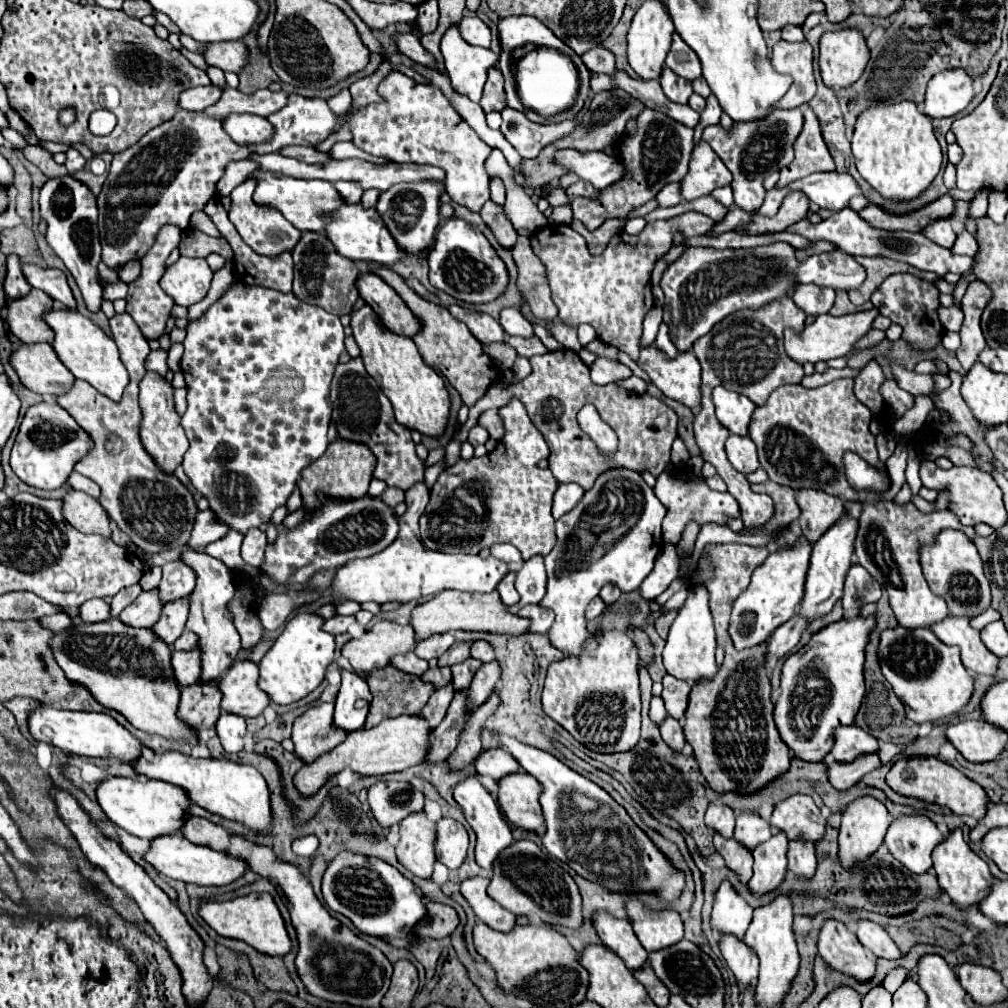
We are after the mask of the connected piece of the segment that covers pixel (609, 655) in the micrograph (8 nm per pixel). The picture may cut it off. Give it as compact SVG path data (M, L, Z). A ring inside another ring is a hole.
M617 601L607 605L607 611L601 615L599 629L581 647L581 653L577 657L563 657L547 669L543 711L565 727L579 743L597 753L629 751L639 741L639 653L631 637L631 617L637 611L637 603Z

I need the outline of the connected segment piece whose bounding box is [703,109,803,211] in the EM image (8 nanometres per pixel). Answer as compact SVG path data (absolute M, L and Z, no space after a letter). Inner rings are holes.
M773 109L769 117L763 117L761 121L743 121L741 125L733 123L731 129L725 129L723 125L709 125L703 129L703 141L713 147L713 151L721 157L721 161L737 179L737 207L745 211L757 211L761 207L765 199L763 179L793 161L793 141L799 137L801 129L803 115L799 109Z

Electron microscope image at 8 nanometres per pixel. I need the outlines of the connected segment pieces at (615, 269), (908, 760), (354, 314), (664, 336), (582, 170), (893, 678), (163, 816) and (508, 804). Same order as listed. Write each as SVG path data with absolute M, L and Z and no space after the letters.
M689 211L669 221L649 223L637 237L623 233L613 235L607 249L593 257L587 251L585 239L573 231L571 225L547 225L531 235L531 247L547 269L547 281L551 297L559 309L559 319L569 327L589 323L603 343L617 347L637 361L643 317L653 305L651 269L655 261L669 251L677 231L685 237L693 237L707 233L711 227L713 221L709 217Z
M901 757L891 771L887 773L887 785L891 789L895 789L901 795L909 795L909 797L919 797L923 801L929 803L939 803L949 807L953 813L957 815L969 815L973 819L983 819L987 813L987 793L985 789L975 783L973 779L965 777L959 769L955 769L949 763L939 761L937 757Z
M369 305L351 311L351 329L367 373L393 403L397 423L413 427L425 435L441 435L449 415L449 395L441 375L423 361L413 339L389 333L389 329L381 327L377 313Z
M665 323L659 325L659 333L657 333L657 339L655 339L655 345L659 345L659 349L665 349L665 353L669 353L669 357L675 357L675 345L671 343L667 329L669 327Z
M559 149L555 155L555 165L561 165L569 173L575 173L579 179L593 183L595 189L603 189L619 181L619 177L625 173L619 159L603 151L581 153L577 149Z
M895 627L881 633L881 671L895 695L903 701L907 717L915 723L937 721L961 711L973 695L973 677L965 669L959 649L943 645L931 629Z
M111 777L101 781L97 787L97 801L115 825L119 825L121 829L125 829L135 837L145 837L145 839L173 835L181 831L185 821L191 817L189 807L193 805L189 793L185 793L177 785L169 785L157 779L141 781L141 779L127 779L127 777Z
M525 771L507 775L499 781L499 807L503 809L507 821L513 821L525 831L537 831L545 827L539 797L541 783L535 777L529 777Z

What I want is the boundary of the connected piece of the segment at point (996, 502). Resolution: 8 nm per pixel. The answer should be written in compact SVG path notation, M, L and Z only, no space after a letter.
M923 461L921 463L921 481L925 487L941 491L949 489L949 509L959 517L963 525L977 525L977 523L987 523L993 529L999 529L1007 523L1007 509L1003 503L1003 491L995 483L995 479L977 469L977 467L951 467L951 469L939 469L933 461Z

